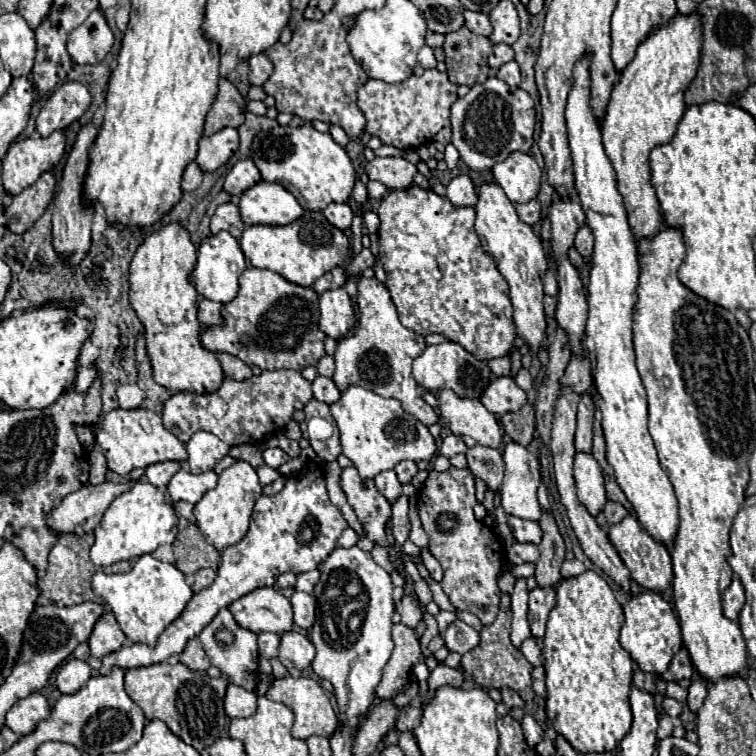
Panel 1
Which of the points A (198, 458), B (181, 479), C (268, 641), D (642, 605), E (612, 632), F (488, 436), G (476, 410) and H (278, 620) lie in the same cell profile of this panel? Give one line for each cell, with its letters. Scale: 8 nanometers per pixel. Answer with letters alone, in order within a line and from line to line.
A
B
C
D
E
F G
H

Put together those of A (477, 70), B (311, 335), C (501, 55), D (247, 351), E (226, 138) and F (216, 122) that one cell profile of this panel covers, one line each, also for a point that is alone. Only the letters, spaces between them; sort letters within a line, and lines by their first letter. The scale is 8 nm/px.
A
B D
C
E
F

